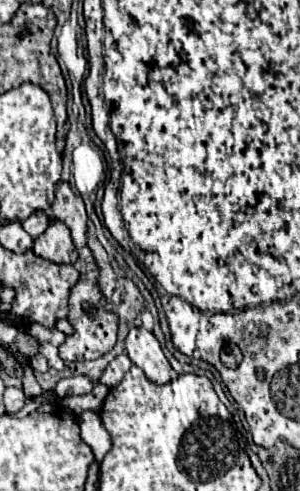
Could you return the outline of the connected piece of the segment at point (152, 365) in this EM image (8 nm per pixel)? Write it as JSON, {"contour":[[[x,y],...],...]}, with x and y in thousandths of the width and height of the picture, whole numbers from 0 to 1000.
{"contour":[[[443,666],[417,690],[417,715],[437,739],[457,743],[497,776],[523,784],[570,776],[570,743],[503,674],[477,666]]]}

